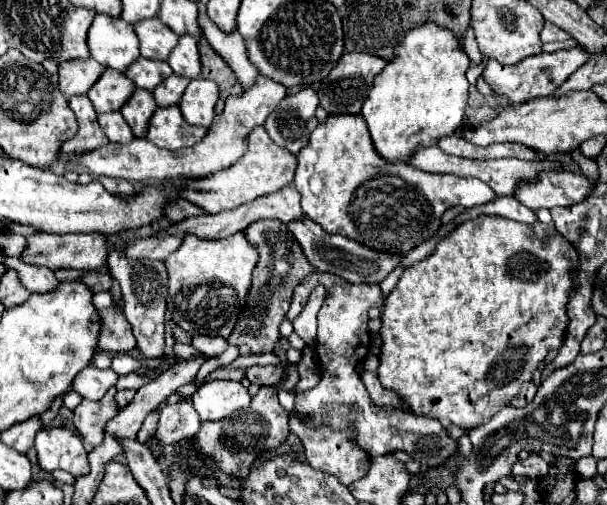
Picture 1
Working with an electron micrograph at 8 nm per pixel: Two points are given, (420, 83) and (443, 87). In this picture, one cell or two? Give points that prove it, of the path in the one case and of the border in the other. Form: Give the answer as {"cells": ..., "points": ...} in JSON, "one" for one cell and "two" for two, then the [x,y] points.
{"cells":"one","points":[[431,89]]}

